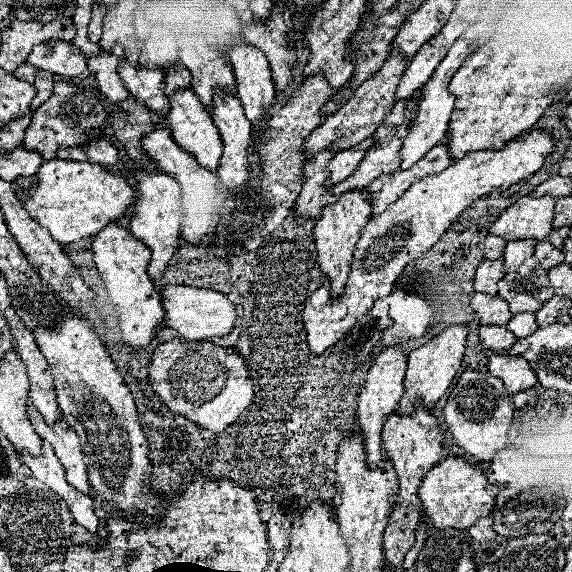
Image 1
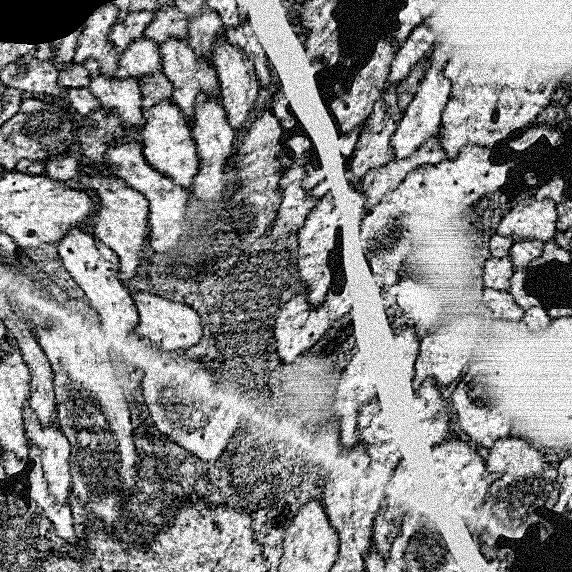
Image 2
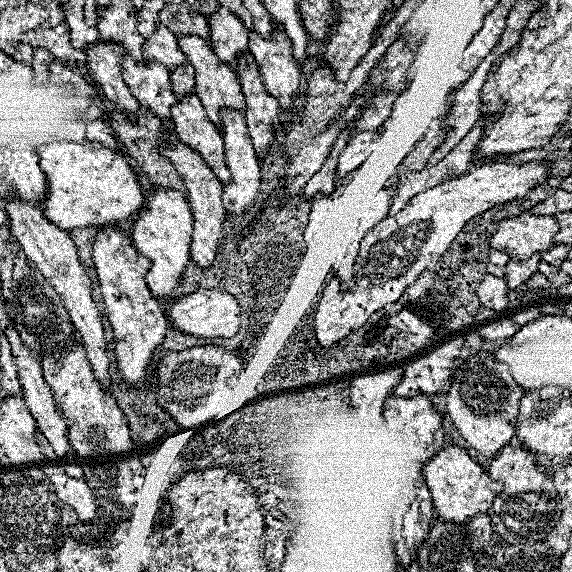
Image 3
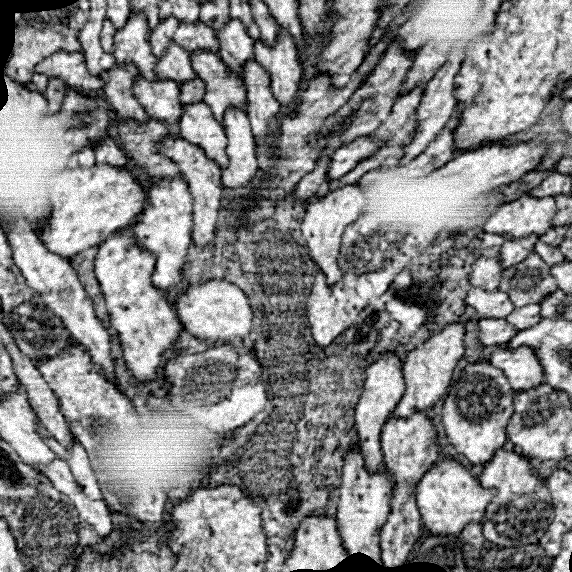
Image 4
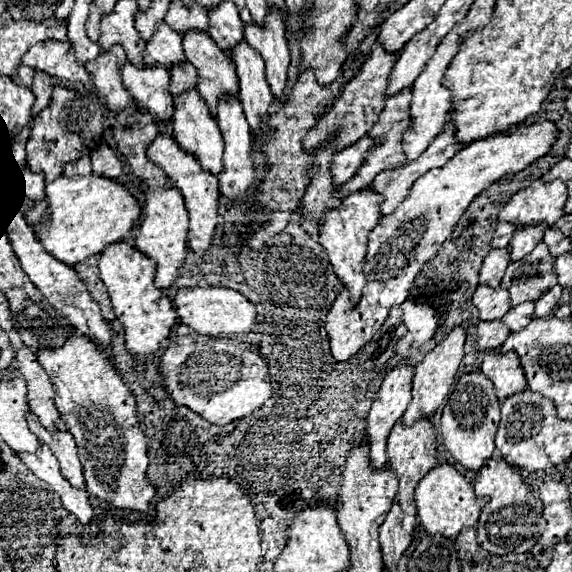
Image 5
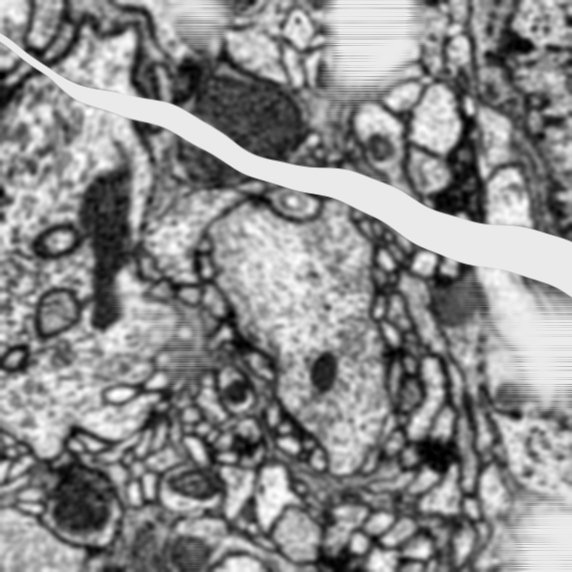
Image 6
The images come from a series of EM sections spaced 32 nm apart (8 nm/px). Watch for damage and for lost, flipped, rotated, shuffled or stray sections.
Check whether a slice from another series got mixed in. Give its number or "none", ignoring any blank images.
6

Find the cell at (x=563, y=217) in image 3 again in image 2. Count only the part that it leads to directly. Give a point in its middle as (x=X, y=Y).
(x=571, y=214)

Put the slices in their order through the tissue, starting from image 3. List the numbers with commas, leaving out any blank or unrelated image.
3, 4, 5, 1, 2

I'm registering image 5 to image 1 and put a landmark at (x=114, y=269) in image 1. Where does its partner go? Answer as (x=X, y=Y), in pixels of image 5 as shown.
(x=119, y=282)

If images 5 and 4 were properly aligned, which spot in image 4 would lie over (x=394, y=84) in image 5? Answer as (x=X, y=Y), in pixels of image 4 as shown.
(x=403, y=90)

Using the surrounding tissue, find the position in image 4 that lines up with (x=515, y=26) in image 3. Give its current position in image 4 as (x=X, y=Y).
(x=487, y=6)

